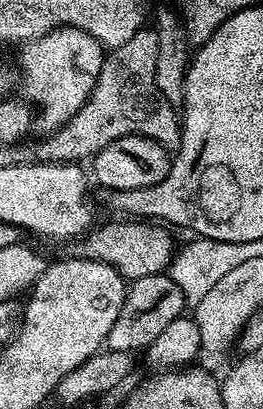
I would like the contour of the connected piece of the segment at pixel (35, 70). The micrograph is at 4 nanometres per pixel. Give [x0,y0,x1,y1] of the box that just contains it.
[19,28,106,134]

